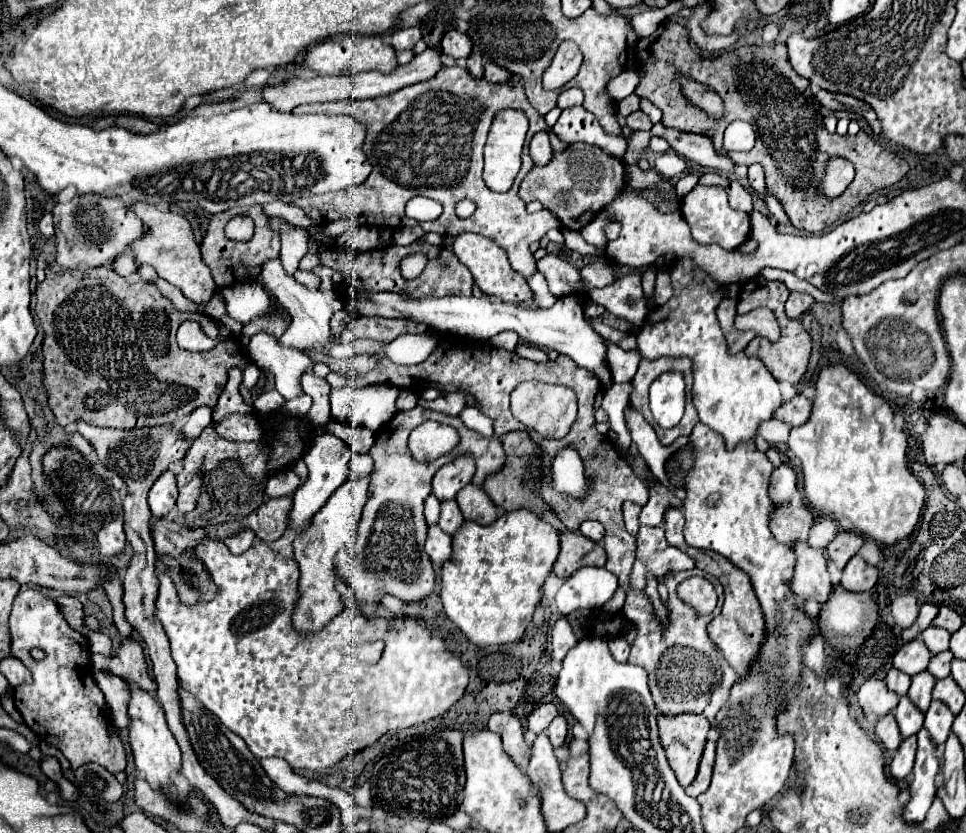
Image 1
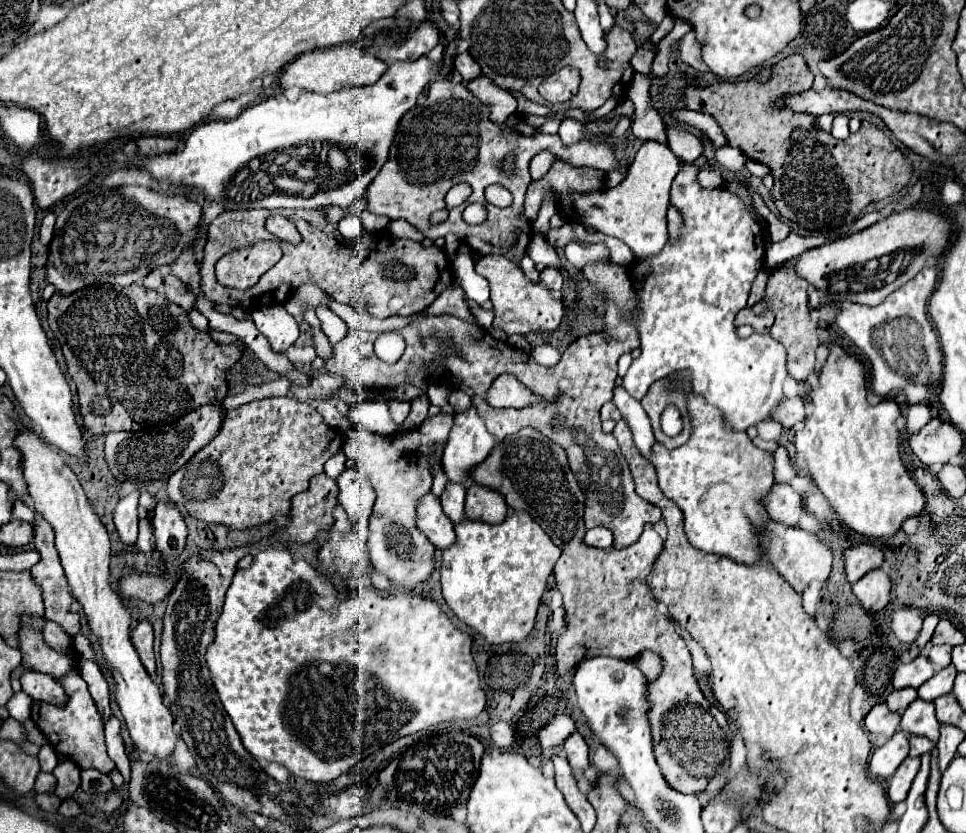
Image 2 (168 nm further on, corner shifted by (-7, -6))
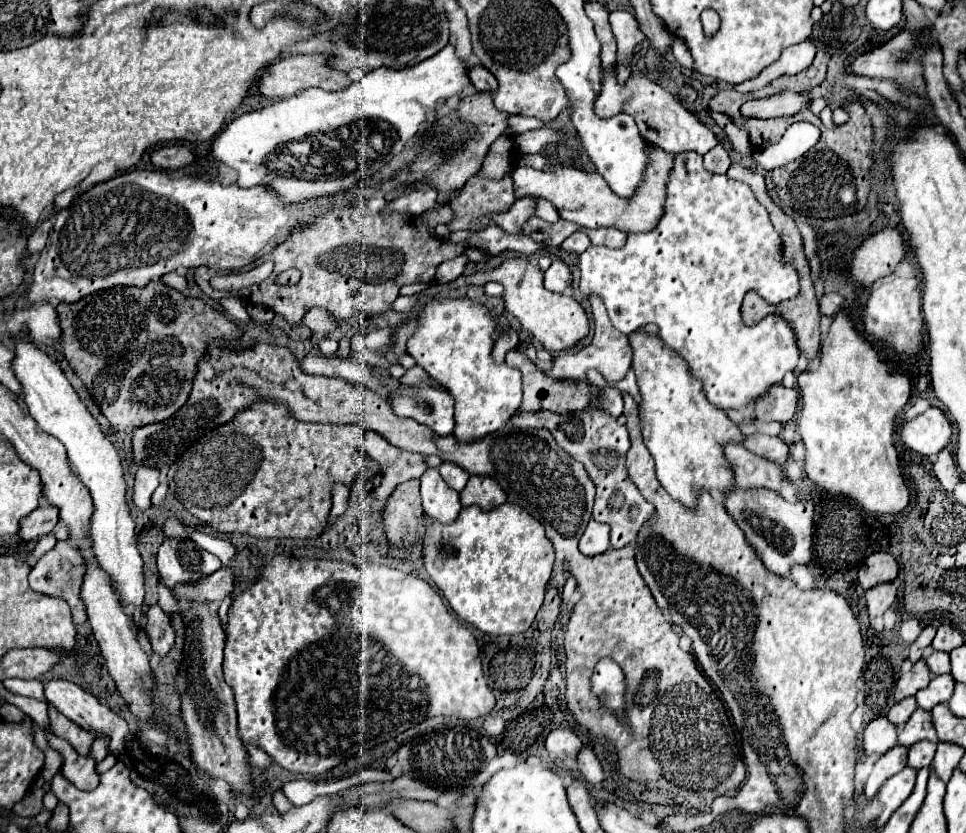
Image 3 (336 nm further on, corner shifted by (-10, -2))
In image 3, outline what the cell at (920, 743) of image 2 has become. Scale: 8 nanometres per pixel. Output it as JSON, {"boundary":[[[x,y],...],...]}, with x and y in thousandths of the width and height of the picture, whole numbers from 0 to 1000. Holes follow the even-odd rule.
{"boundary":[[[965,890],[948,892],[948,897],[940,899],[940,921],[944,921],[944,923],[961,921],[967,911],[967,904],[969,904],[969,892],[965,892]]]}

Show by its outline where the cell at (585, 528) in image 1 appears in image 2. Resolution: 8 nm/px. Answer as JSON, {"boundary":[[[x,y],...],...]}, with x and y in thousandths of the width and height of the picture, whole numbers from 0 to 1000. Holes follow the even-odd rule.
{"boundary":[[[614,633],[606,640],[606,647],[604,647],[608,654],[612,657],[620,657],[620,659],[630,659],[635,654],[635,640],[626,633]]]}

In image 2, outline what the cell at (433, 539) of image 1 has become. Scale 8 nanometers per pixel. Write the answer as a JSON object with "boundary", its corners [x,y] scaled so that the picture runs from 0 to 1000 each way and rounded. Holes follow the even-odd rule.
{"boundary":[[[444,592],[440,599],[436,599],[432,609],[432,630],[434,635],[442,642],[442,647],[452,657],[452,659],[465,659],[471,649],[471,635],[469,628],[463,623],[463,618],[457,613],[454,599]]]}

